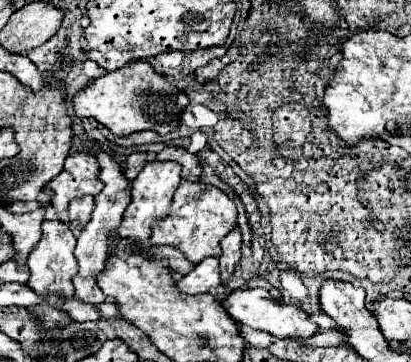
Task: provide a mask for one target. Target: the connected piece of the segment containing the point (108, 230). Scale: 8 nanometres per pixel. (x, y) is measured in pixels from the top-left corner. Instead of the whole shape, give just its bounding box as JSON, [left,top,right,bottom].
[73,138,131,304]

